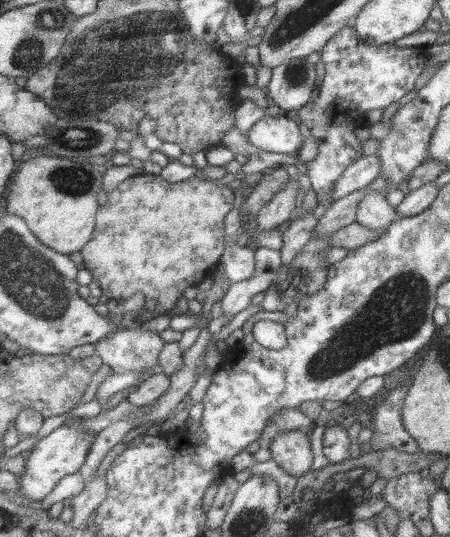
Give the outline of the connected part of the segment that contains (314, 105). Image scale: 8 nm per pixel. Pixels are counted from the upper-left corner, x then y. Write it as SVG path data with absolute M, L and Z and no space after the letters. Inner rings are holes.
M342 26L336 34L333 34L327 41L324 46L319 50L320 57L318 60L324 63L324 78L322 78L322 83L320 86L317 87L315 94L317 96L315 102L308 102L305 106L302 106L297 112L293 113L293 117L297 120L298 124L302 121L302 124L308 127L310 131L310 138L314 139L314 143L316 144L318 153L314 159L305 160L305 165L303 168L303 174L309 178L311 188L314 191L316 199L318 199L317 204L322 204L325 208L332 204L332 200L328 198L328 191L332 189L332 185L334 185L334 181L338 179L338 176L350 165L353 164L358 158L361 158L360 155L360 148L361 148L361 141L356 139L354 136L354 129L358 129L360 126L366 124L365 122L365 115L368 111L372 109L383 109L389 106L390 104L396 103L400 98L406 95L409 91L413 90L413 84L418 79L418 75L422 72L424 68L424 61L426 57L424 57L424 48L420 48L420 46L411 47L398 47L394 43L388 44L380 44L378 46L374 46L374 44L364 44L358 36L356 36L356 32L353 26Z

